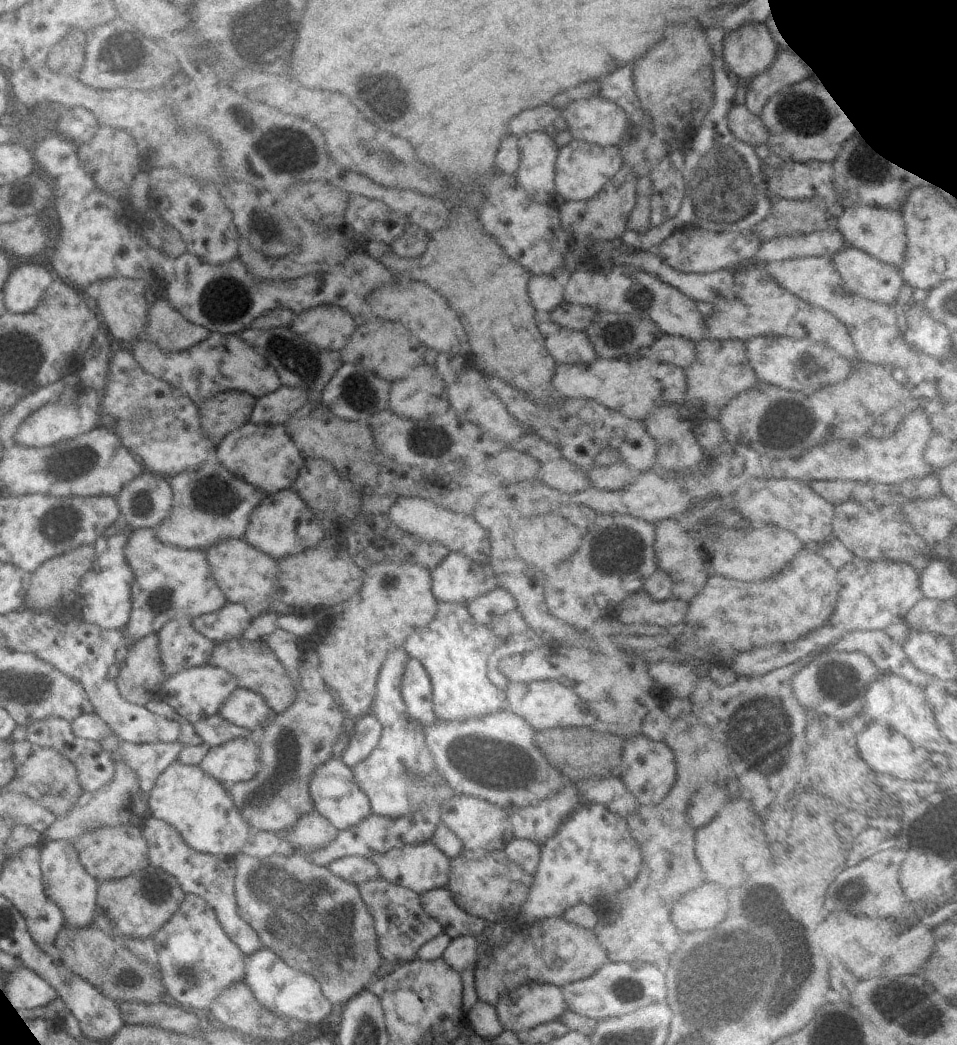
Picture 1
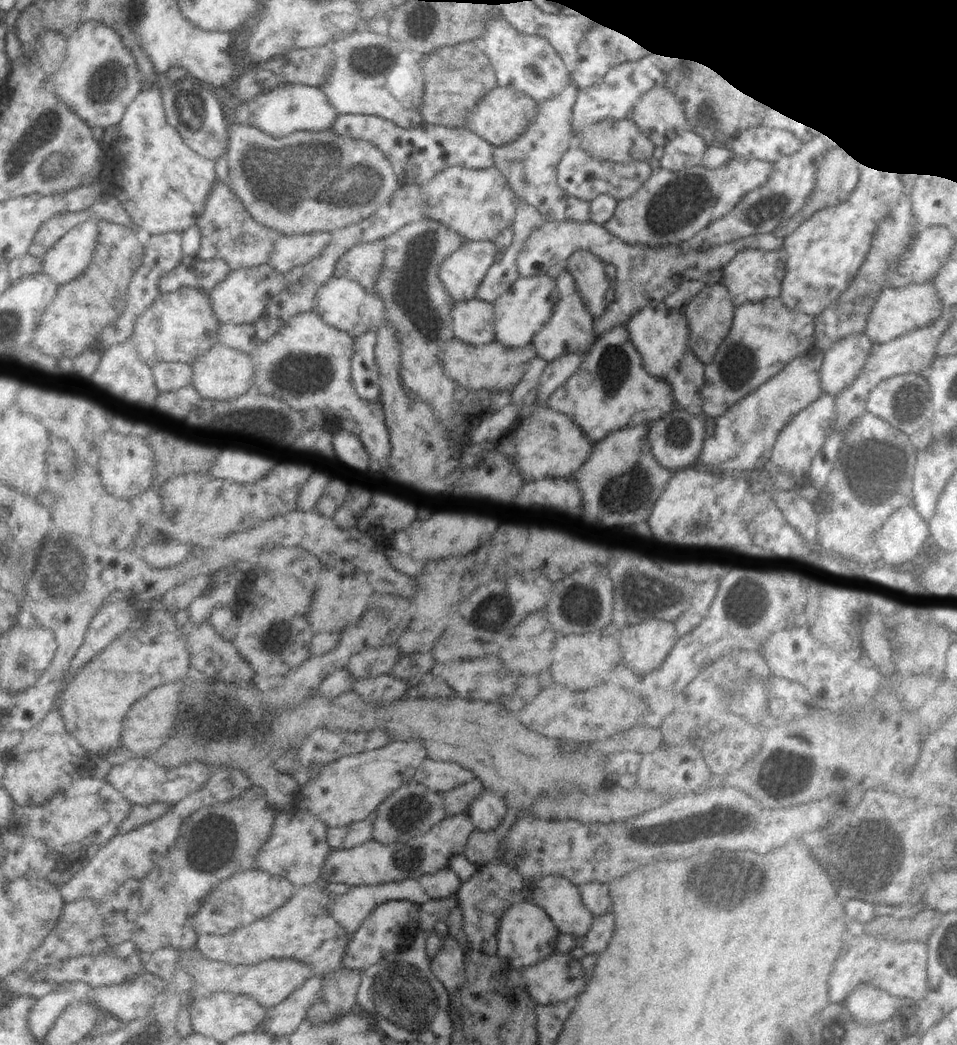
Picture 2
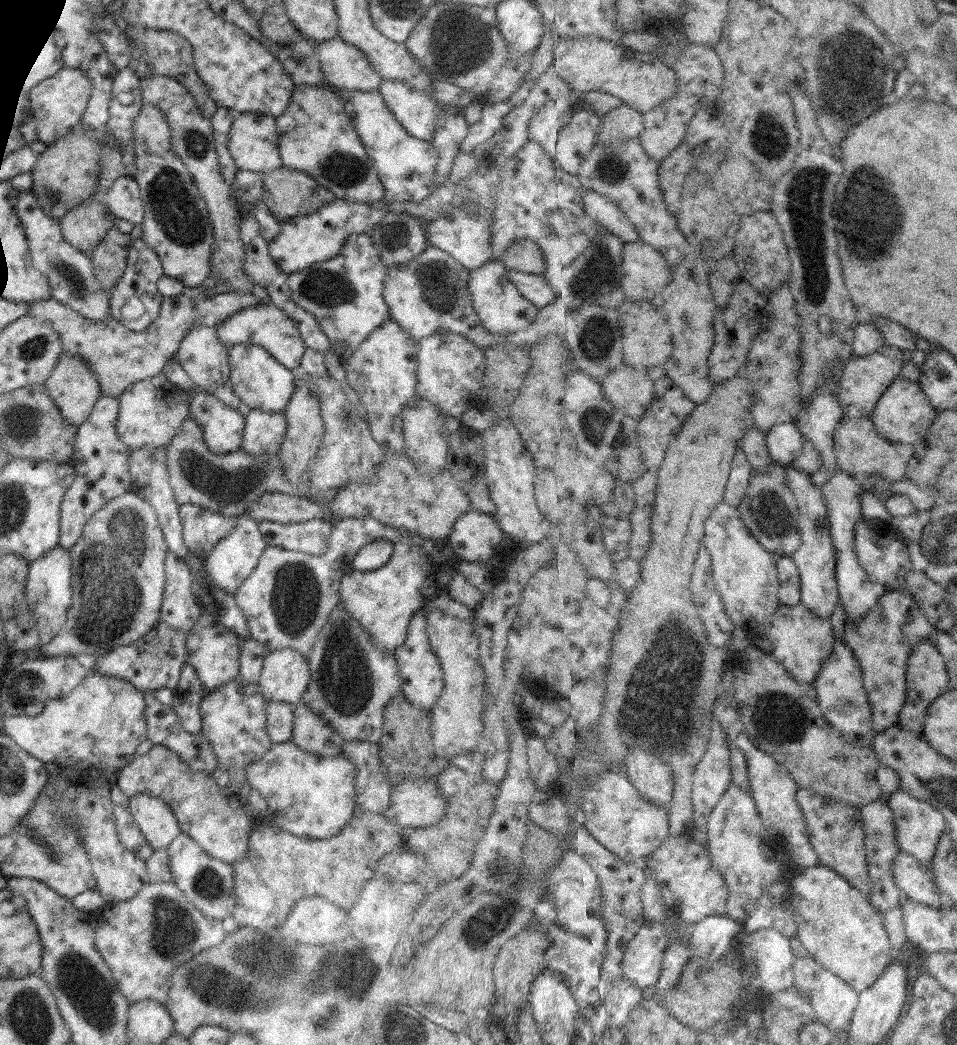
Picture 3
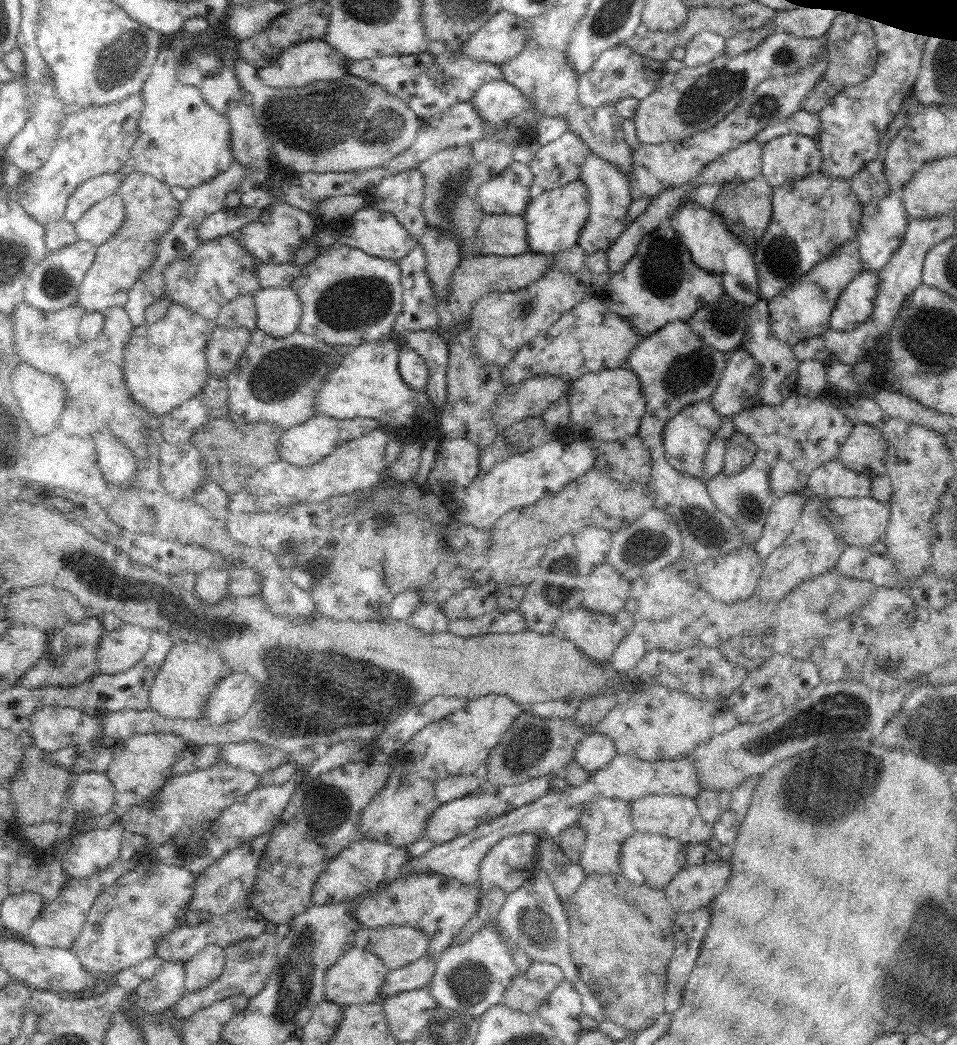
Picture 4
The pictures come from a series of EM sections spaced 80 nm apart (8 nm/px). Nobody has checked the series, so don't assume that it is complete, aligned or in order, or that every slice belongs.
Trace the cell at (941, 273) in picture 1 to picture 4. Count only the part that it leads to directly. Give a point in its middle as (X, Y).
(361, 1044)

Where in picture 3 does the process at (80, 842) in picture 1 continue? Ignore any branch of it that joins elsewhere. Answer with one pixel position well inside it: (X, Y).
(72, 388)

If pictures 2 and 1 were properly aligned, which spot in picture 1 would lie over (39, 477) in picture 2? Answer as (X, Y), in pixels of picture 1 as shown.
(725, 815)

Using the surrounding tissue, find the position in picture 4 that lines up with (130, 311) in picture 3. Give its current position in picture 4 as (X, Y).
(596, 77)

